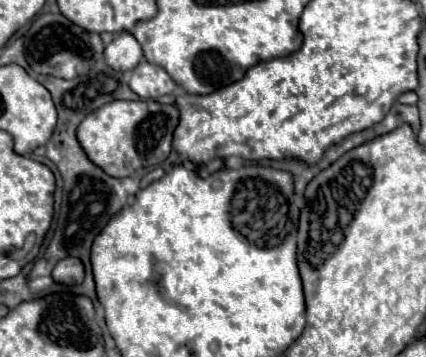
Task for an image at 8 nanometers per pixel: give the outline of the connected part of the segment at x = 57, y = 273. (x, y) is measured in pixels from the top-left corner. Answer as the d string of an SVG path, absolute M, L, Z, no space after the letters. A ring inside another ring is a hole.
M62 259L52 271L52 279L62 285L80 285L84 279L84 267L80 259Z

